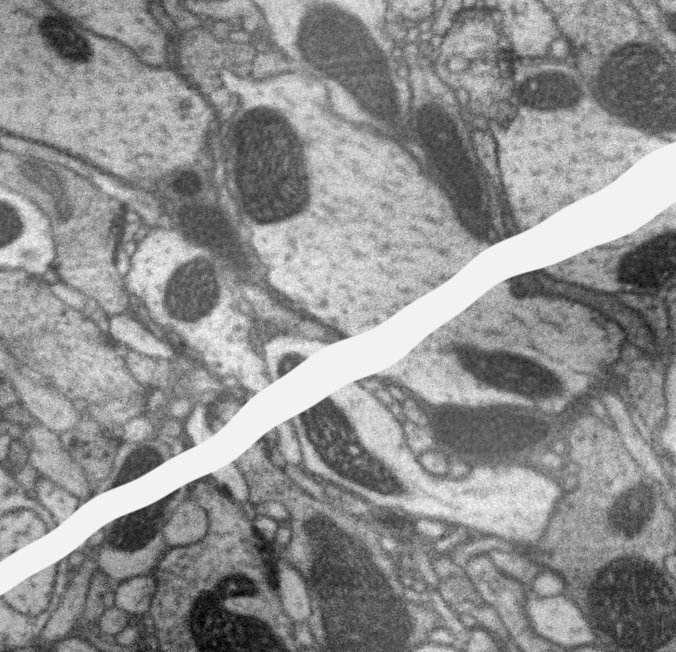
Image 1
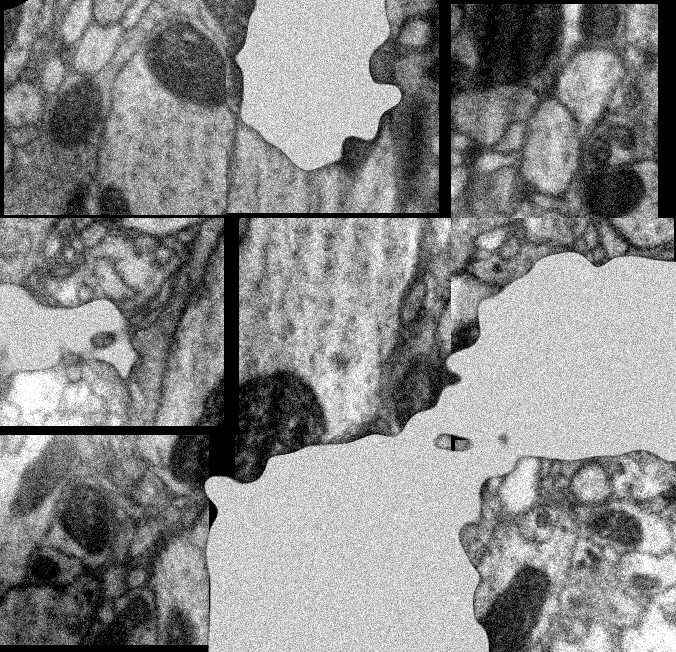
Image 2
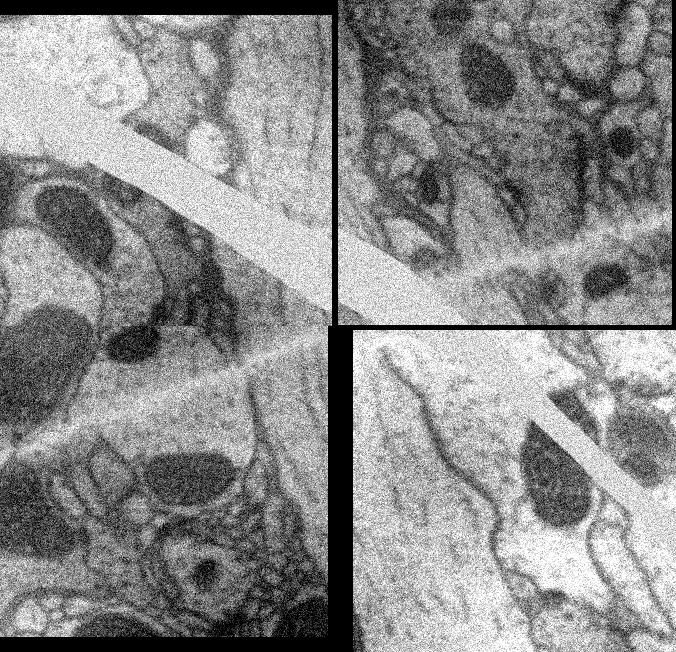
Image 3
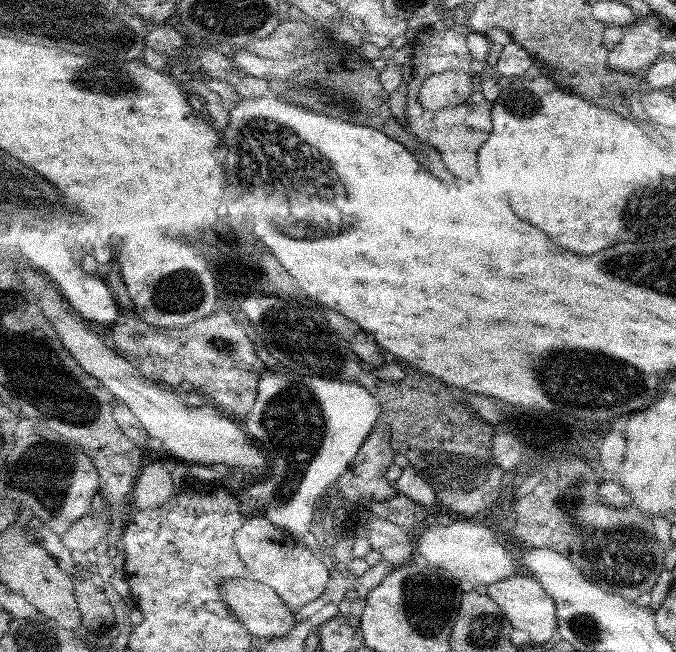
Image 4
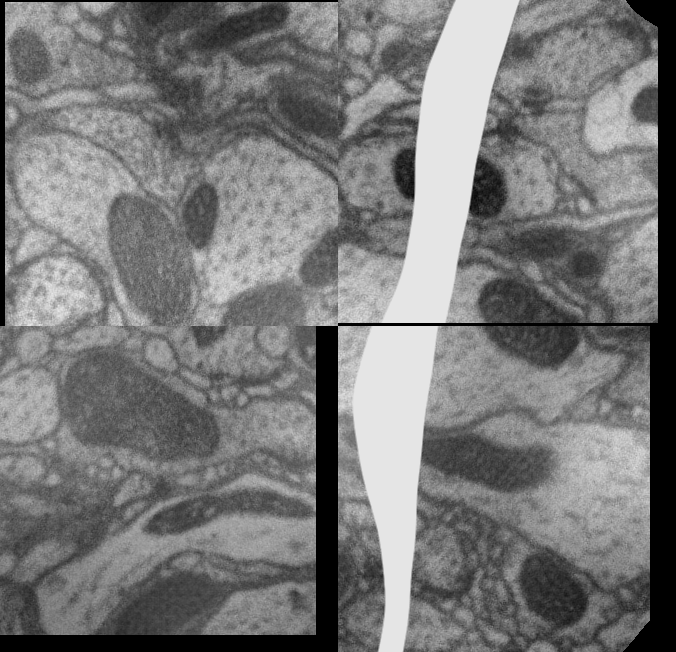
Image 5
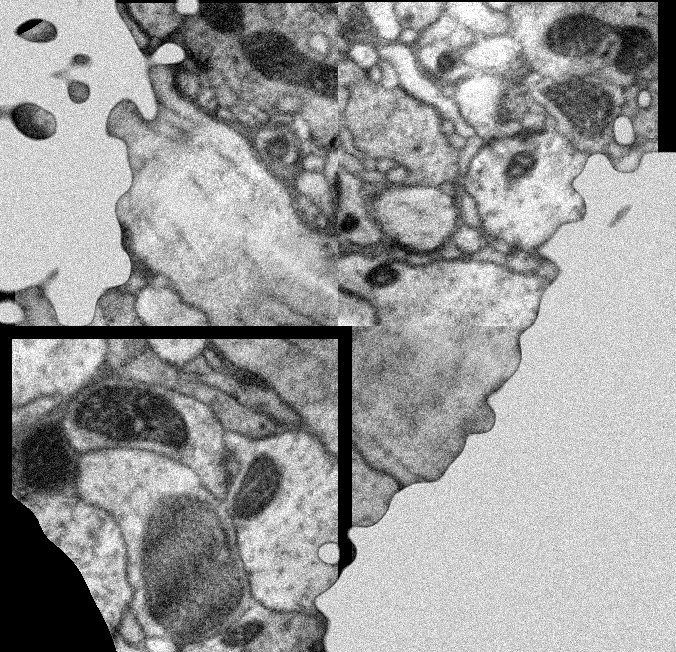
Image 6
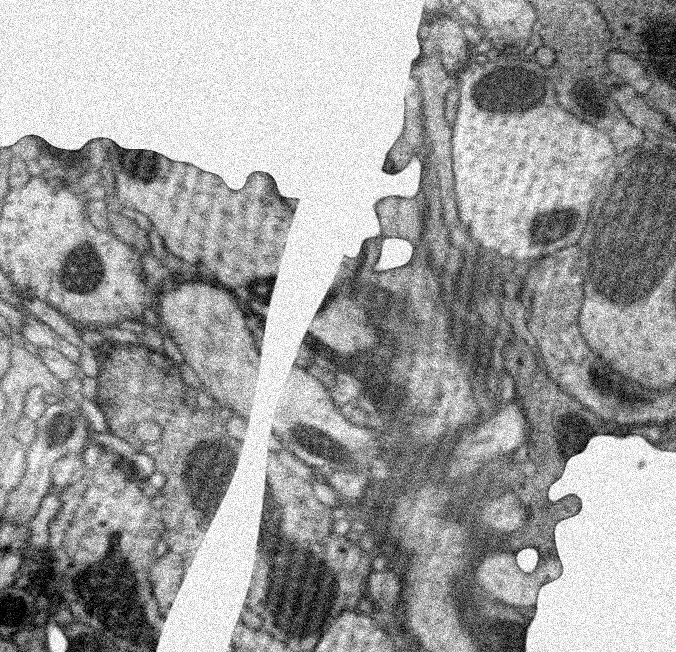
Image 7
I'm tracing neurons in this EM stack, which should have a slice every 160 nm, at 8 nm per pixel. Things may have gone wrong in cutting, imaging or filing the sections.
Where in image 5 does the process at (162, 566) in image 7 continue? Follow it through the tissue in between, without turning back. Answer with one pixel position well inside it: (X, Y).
(157, 354)

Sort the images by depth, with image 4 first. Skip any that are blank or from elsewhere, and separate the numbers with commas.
4, 2, 1, 5, 7, 3, 6

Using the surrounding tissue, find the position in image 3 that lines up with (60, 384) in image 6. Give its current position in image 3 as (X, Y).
(50, 165)

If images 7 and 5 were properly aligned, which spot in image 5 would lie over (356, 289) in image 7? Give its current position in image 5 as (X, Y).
(289, 8)

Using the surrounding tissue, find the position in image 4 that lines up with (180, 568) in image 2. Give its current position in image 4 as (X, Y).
(147, 93)

